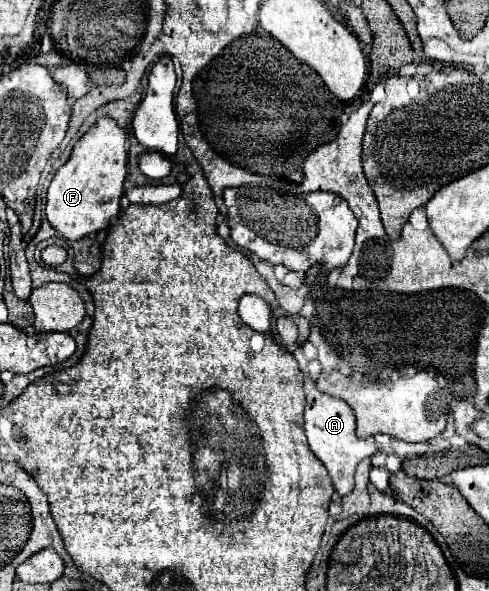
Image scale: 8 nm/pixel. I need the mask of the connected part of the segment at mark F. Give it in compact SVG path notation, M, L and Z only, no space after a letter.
M99 118L85 136L73 146L69 162L57 170L47 192L47 220L51 228L61 234L65 240L81 240L87 234L101 232L109 228L111 220L119 214L119 200L123 196L123 184L127 178L127 134L113 118Z

